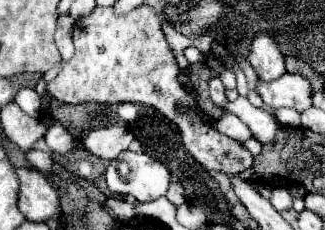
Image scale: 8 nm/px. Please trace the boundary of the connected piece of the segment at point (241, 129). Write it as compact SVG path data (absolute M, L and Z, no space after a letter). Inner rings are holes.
M225 113L219 121L215 121L213 127L215 127L217 131L225 133L225 135L231 137L231 139L237 139L237 141L255 139L255 135L249 131L249 127L247 127L239 117L235 117L233 113Z

